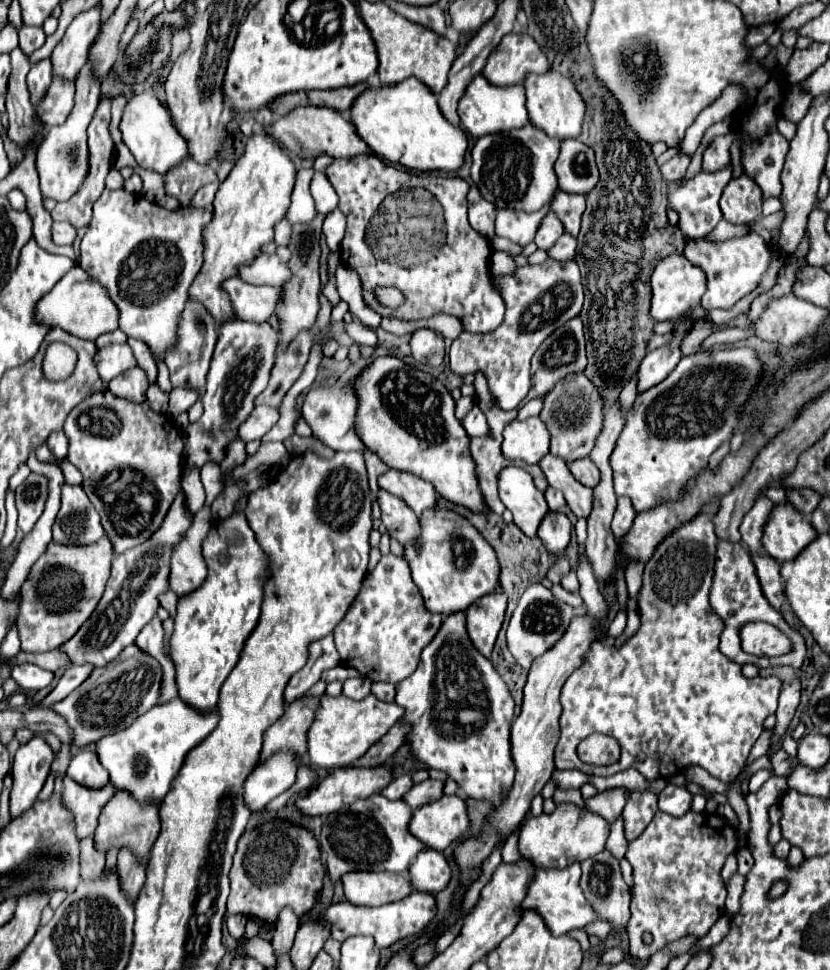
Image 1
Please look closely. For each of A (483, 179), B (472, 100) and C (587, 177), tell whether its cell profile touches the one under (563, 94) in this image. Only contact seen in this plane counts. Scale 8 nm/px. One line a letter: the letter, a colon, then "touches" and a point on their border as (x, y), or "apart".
A: touches (543, 131)
B: touches (524, 102)
C: touches (570, 137)

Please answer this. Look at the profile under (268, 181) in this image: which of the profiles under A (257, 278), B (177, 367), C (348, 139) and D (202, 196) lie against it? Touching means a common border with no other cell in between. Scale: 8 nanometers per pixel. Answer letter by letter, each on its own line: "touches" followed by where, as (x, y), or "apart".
A: touches (248, 264)
B: touches (205, 310)
C: touches (276, 141)
D: touches (215, 194)

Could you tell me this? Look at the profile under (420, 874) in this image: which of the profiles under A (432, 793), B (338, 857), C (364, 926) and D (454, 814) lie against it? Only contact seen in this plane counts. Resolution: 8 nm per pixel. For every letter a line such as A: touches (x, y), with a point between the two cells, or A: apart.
A: apart
B: touches (414, 858)
C: touches (423, 891)
D: touches (433, 848)

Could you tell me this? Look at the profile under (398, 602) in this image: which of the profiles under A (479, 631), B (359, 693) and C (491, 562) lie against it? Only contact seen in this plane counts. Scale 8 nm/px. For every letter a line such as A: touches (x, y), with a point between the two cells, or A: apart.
A: apart
B: touches (366, 678)
C: touches (419, 589)

